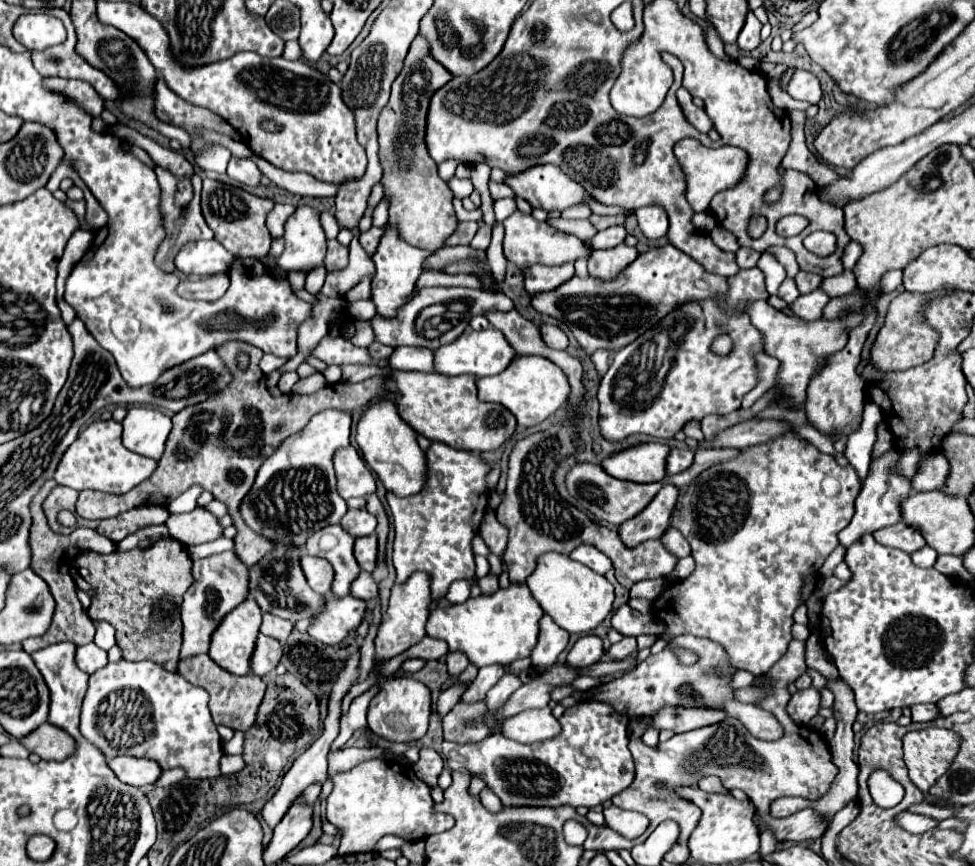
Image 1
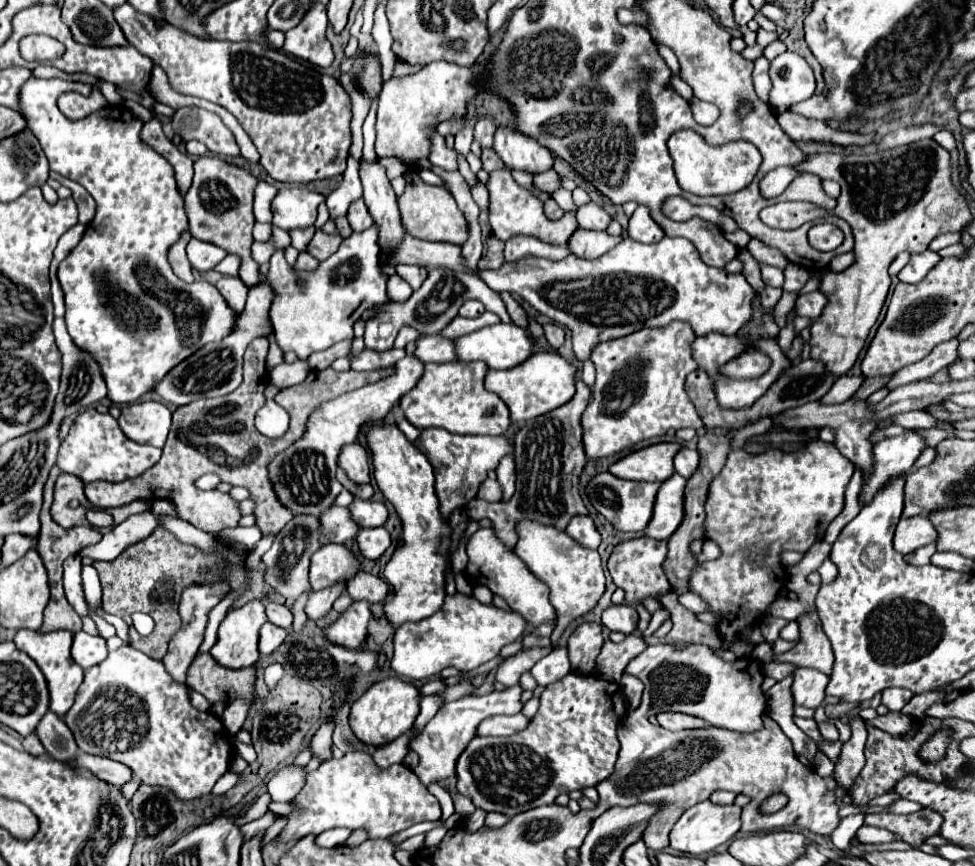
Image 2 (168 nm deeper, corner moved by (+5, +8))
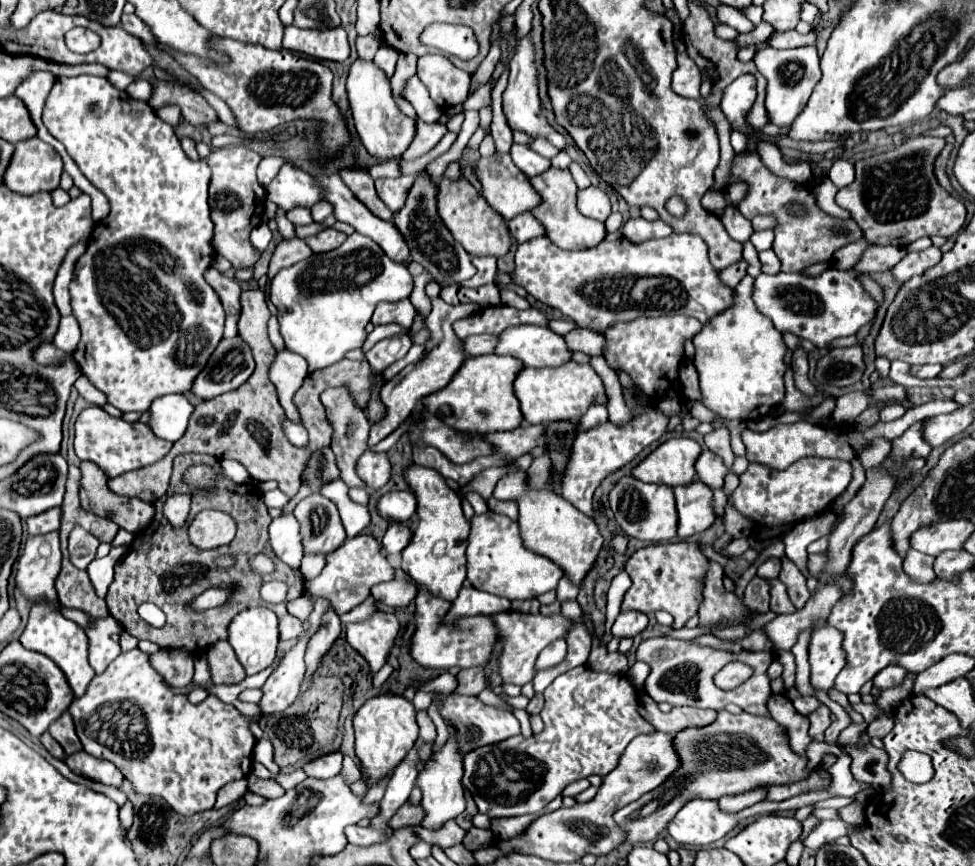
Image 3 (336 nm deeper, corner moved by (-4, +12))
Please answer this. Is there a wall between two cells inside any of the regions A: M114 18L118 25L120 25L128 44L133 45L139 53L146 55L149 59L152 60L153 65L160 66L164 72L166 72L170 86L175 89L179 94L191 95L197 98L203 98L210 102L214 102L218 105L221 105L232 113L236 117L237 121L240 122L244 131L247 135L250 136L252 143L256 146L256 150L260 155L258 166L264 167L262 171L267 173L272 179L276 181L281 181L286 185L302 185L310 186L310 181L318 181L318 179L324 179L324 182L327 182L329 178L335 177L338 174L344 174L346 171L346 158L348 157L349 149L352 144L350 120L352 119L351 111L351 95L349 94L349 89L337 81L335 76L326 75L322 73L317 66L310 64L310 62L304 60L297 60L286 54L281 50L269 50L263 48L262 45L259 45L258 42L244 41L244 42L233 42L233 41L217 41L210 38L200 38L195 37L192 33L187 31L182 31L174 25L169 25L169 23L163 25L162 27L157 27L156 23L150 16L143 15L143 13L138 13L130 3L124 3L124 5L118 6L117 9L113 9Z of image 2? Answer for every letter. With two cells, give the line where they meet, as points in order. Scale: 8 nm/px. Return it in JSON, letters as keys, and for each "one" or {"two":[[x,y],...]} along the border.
{"A":"one"}

